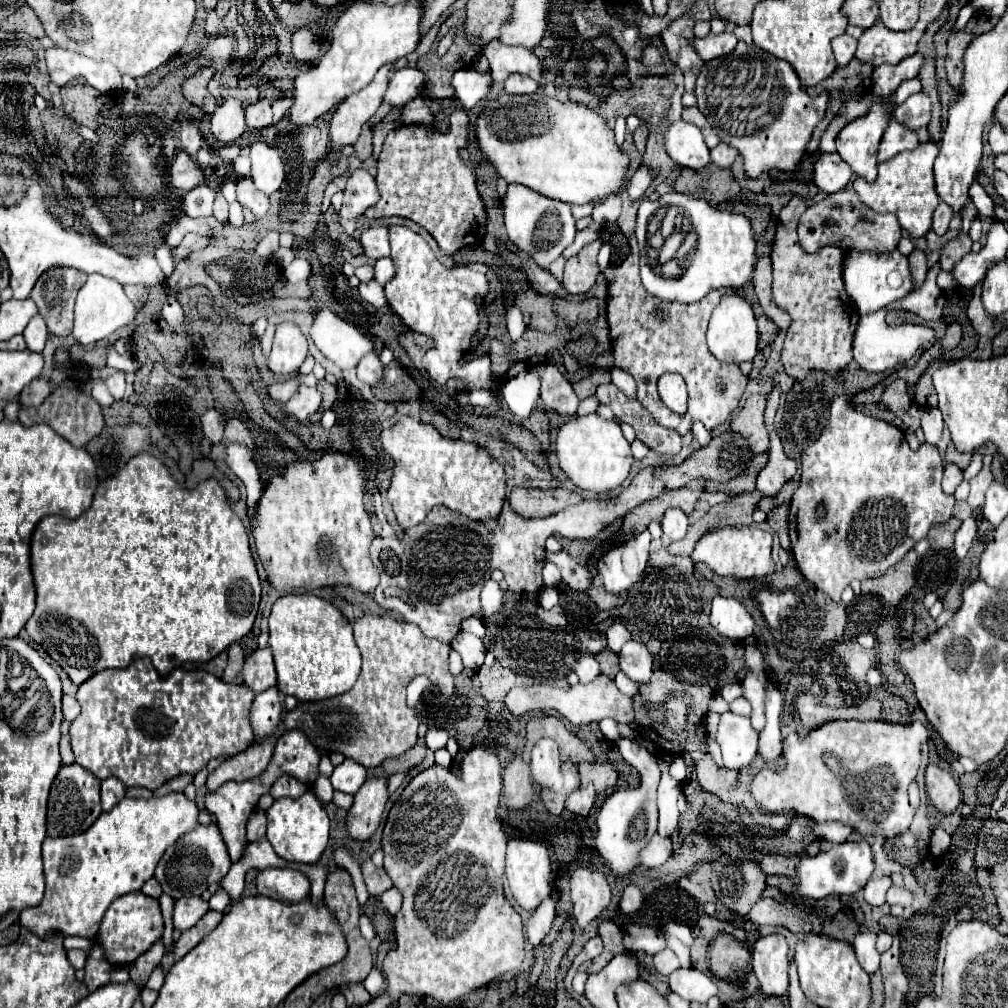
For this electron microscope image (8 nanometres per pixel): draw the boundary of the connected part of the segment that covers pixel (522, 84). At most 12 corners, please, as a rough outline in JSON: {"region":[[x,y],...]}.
{"region":[[524,74],[506,80],[508,94],[534,94],[536,82]]}

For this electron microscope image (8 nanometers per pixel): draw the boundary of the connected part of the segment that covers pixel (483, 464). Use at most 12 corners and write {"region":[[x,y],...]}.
{"region":[[410,416],[382,430],[402,528],[438,504],[500,514],[506,472],[484,444]]}

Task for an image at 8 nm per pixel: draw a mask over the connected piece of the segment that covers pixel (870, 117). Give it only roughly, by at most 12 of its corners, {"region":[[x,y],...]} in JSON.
{"region":[[882,98],[844,126],[836,152],[856,176],[876,180],[876,152],[892,120]]}

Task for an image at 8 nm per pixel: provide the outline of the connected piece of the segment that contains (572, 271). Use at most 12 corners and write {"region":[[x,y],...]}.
{"region":[[602,240],[588,242],[566,262],[562,284],[582,296],[600,274]]}

